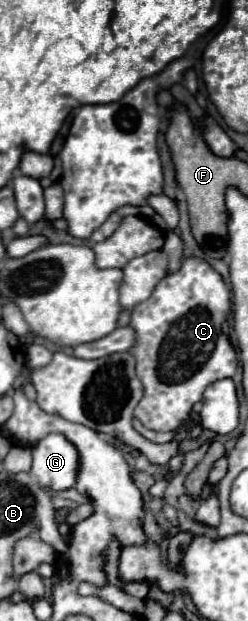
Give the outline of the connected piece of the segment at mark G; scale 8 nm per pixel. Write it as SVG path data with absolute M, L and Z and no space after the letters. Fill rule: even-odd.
M47 434L33 448L31 474L41 486L51 490L67 490L75 486L79 456L75 446L63 434Z

